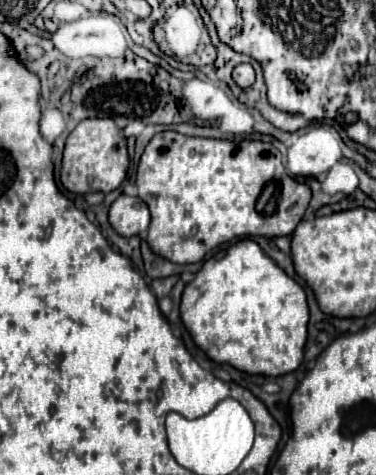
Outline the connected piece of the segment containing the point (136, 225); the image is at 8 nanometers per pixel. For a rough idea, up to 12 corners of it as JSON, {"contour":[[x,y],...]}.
{"contour":[[120,195],[108,219],[122,237],[140,235],[150,225],[140,197]]}

